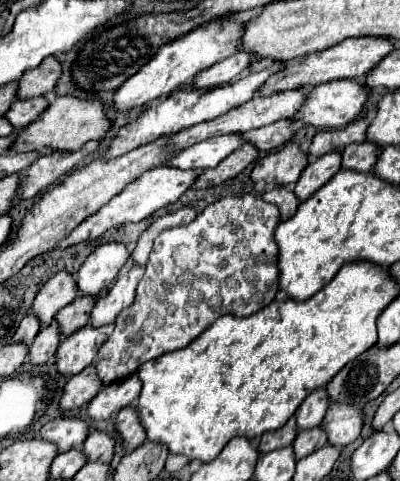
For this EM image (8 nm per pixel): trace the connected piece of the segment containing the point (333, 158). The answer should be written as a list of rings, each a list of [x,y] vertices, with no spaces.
[[[324,154],[322,158],[310,160],[310,164],[300,174],[294,194],[300,202],[308,200],[316,190],[320,190],[336,172],[340,170],[340,154]]]

